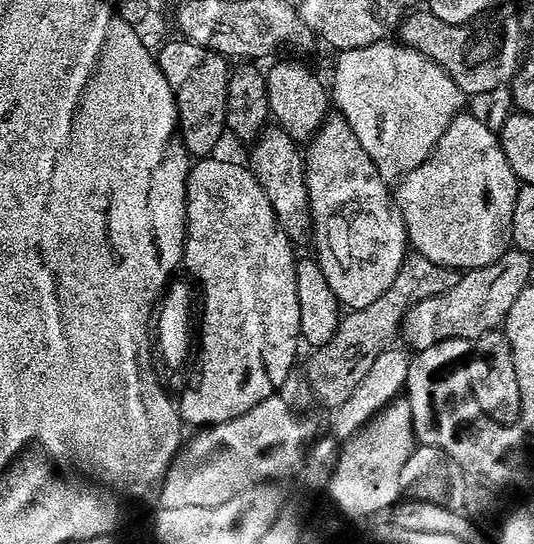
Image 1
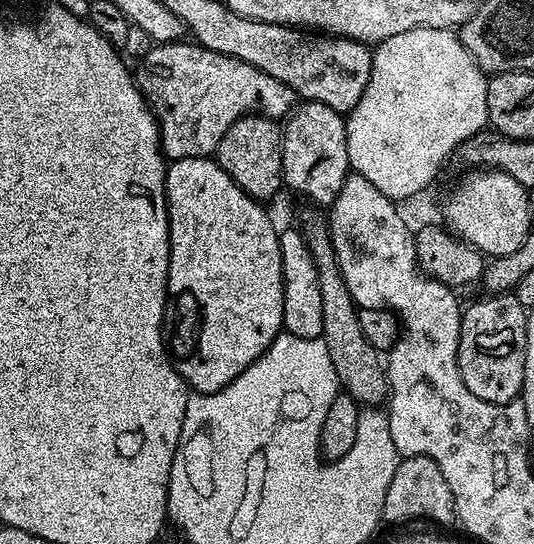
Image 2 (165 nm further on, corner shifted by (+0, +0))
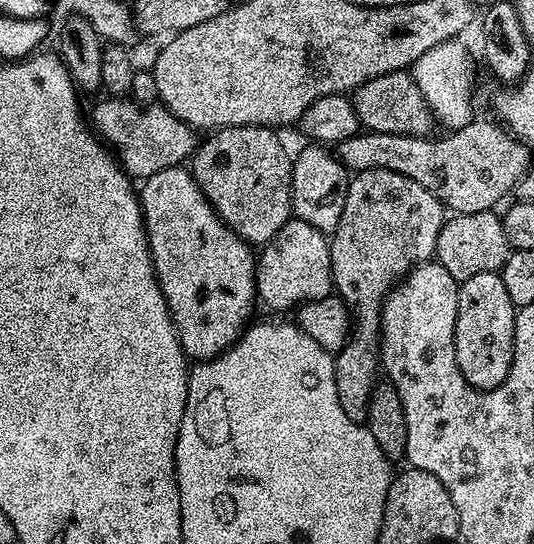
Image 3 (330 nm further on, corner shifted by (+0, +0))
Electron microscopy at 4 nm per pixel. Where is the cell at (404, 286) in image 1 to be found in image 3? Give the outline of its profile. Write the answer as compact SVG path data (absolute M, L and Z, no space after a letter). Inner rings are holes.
M495 211L462 213L445 219L436 243L435 263L440 264L457 282L474 278L474 274L499 272L510 251L503 219Z

